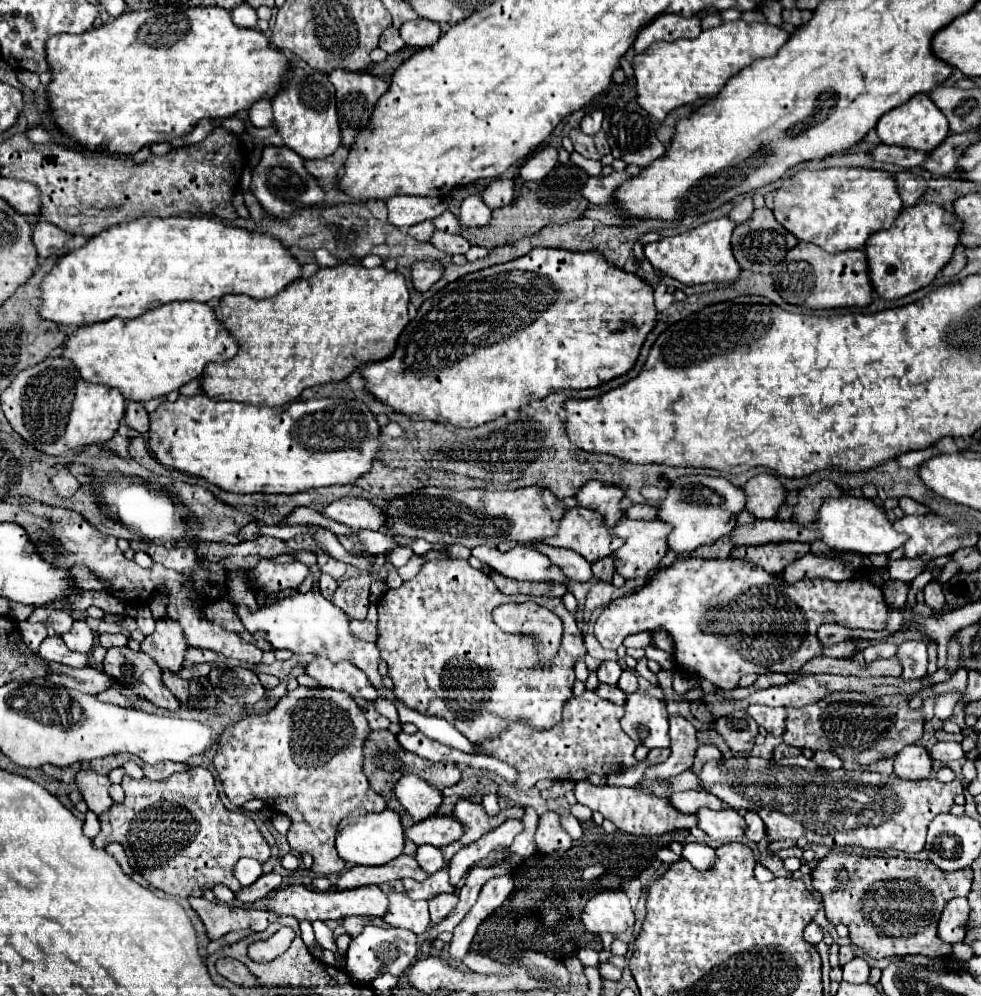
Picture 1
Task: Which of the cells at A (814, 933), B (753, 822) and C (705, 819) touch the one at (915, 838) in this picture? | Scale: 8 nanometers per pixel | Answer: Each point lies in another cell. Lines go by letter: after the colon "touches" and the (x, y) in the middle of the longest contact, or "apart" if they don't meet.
A: apart
B: touches (761, 819)
C: touches (736, 808)

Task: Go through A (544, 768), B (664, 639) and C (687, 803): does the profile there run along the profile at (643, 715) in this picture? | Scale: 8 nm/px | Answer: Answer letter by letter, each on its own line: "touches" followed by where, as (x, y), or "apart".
A: touches (623, 730)
B: apart
C: apart

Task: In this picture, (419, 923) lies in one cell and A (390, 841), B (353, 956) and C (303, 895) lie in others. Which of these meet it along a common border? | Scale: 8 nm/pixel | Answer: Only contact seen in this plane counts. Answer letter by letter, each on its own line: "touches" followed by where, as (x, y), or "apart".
A: apart
B: touches (407, 930)
C: touches (388, 906)

